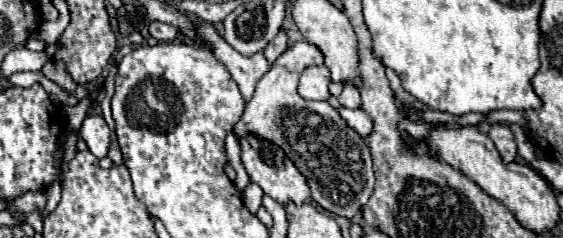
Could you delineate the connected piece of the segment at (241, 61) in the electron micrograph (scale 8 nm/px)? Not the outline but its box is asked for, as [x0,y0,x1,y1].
[198,24,270,102]

